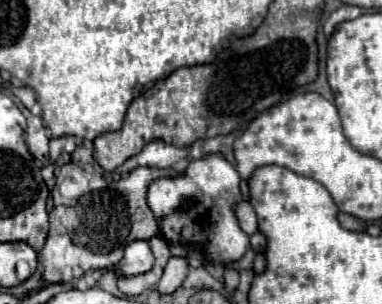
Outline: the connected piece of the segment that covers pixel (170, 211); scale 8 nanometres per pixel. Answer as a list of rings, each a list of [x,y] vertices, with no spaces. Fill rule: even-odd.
[[[221,155],[191,161],[181,177],[153,181],[149,185],[147,201],[153,213],[161,219],[161,237],[167,241],[195,243],[217,263],[241,259],[249,249],[249,235],[239,227],[235,217],[235,205],[243,199],[239,183],[239,173]],[[183,201],[189,201],[189,205],[183,207]]]

